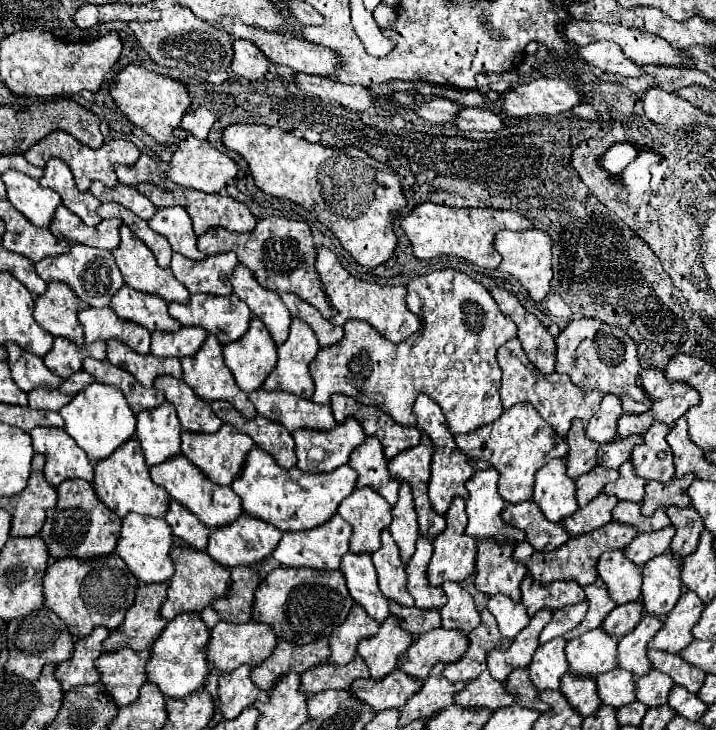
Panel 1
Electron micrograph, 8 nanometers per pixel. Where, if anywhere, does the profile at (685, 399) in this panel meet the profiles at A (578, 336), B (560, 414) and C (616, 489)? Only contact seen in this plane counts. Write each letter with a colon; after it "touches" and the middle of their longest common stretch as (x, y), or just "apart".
A: touches (644, 392)
B: apart
C: apart

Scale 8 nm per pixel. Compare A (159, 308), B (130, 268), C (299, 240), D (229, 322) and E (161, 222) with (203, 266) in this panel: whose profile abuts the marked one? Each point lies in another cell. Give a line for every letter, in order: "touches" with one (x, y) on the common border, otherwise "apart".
A: apart
B: touches (178, 280)
C: touches (225, 251)
D: touches (211, 294)
E: touches (189, 257)

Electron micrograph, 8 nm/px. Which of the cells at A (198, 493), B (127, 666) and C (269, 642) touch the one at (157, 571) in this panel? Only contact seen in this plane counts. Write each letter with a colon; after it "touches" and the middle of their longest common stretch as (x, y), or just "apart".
A: apart
B: apart
C: apart

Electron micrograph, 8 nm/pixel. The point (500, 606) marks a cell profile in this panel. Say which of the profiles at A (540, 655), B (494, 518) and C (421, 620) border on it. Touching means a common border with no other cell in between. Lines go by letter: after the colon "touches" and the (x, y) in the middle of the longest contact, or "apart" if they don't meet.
A: apart
B: apart
C: apart

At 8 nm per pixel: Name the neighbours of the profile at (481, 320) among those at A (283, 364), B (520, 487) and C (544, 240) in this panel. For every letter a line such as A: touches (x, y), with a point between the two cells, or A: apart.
A: touches (310, 373)
B: touches (480, 426)
C: apart

